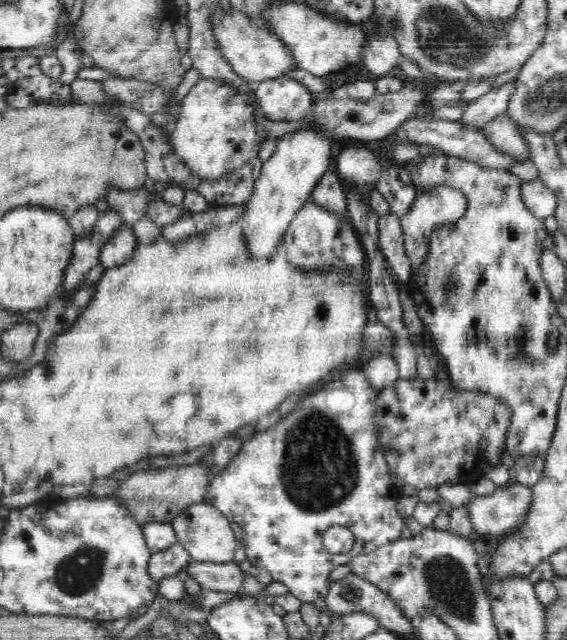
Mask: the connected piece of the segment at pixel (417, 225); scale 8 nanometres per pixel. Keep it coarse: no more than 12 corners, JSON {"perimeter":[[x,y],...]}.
{"perimeter":[[450,186],[416,192],[401,218],[412,272],[436,225],[460,220],[467,198]]}

